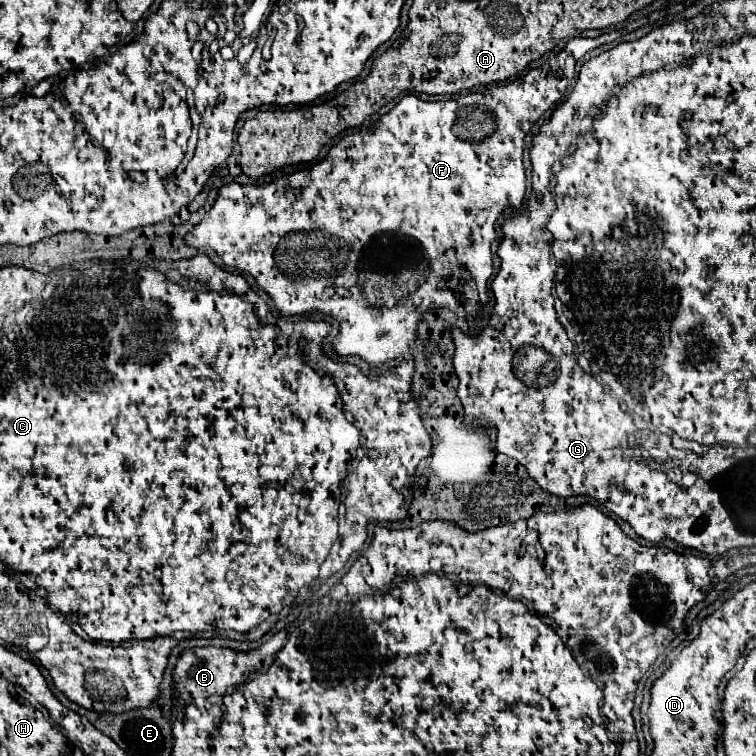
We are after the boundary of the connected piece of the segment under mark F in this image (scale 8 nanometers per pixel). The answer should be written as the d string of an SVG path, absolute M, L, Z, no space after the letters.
M571 41L565 51L552 56L549 61L545 61L545 65L529 71L519 81L513 81L509 85L497 85L497 87L491 87L491 89L485 89L485 91L467 93L467 95L461 95L461 97L455 97L455 99L421 101L415 95L405 95L387 115L383 115L379 121L375 121L369 129L357 131L357 133L351 133L351 135L343 137L335 147L331 147L327 157L323 161L315 163L311 169L305 167L305 169L295 171L291 175L273 179L271 183L265 183L265 185L237 185L237 183L231 183L231 185L221 187L215 205L201 219L201 223L195 225L191 233L187 233L185 243L189 247L195 247L195 249L211 247L223 259L223 263L227 267L239 269L239 271L245 271L245 273L253 275L255 281L259 283L259 287L265 289L269 293L269 297L275 301L275 307L279 309L281 315L303 315L303 313L309 313L309 311L321 311L321 313L331 315L333 319L337 319L339 325L341 325L341 333L333 341L337 355L359 355L369 365L379 365L379 363L385 363L387 359L395 359L395 357L399 357L399 351L407 351L407 347L415 341L415 329L417 329L417 323L419 323L419 319L425 311L431 311L434 308L447 308L459 317L465 315L465 311L461 307L461 299L451 289L451 283L445 281L445 279L433 277L433 267L431 265L437 261L437 257L445 249L455 251L455 259L457 259L459 265L463 265L469 271L469 279L475 283L481 303L487 303L487 299L489 299L487 281L489 281L493 272L491 243L495 241L495 221L499 219L499 215L505 207L520 208L525 195L526 176L525 169L523 169L525 133L535 125L535 119L541 119L541 115L547 109L551 109L553 103L557 103L563 97L563 93L574 82L577 57L583 57L587 49L589 49L589 43L579 45L577 41Z

